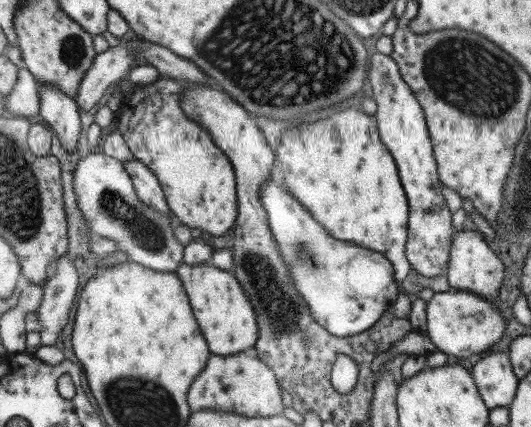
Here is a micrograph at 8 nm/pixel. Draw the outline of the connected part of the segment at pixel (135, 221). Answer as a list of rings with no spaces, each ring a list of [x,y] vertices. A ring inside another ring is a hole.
[[[102,151],[91,152],[90,155],[81,158],[74,171],[74,190],[77,196],[77,206],[83,214],[83,218],[87,220],[89,230],[96,236],[116,240],[118,250],[125,252],[129,256],[129,261],[159,272],[176,272],[185,262],[186,246],[183,246],[175,238],[175,230],[169,221],[170,217],[142,201],[135,188],[134,180],[122,160],[105,155]]]

